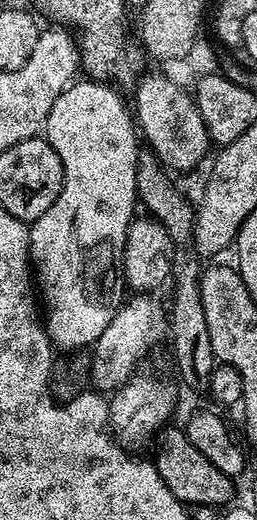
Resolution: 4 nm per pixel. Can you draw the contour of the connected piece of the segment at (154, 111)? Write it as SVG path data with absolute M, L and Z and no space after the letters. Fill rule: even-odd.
M146 71L135 85L137 108L135 104L135 123L140 135L154 156L166 169L189 172L205 155L210 155L211 141L203 118L197 109L197 101L189 96L169 76L161 72Z

